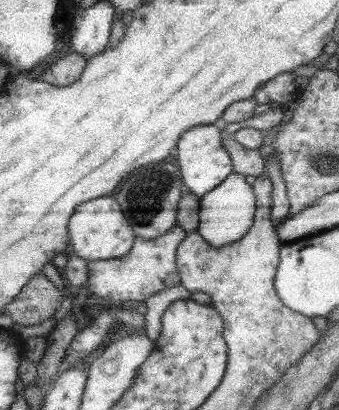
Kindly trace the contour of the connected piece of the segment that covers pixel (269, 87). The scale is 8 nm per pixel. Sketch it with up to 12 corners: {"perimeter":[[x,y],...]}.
{"perimeter":[[293,72],[273,77],[254,91],[257,104],[286,106],[299,92]]}

